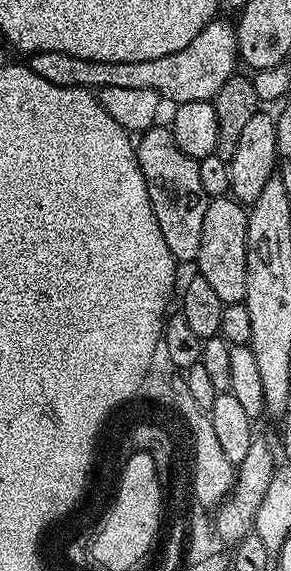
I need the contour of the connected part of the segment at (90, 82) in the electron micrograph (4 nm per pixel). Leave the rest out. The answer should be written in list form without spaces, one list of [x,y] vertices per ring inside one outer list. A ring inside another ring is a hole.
[[[217,18],[207,24],[190,42],[174,54],[146,62],[94,62],[92,59],[76,58],[61,51],[42,51],[33,53],[28,60],[29,67],[36,74],[58,86],[99,90],[106,86],[129,87],[134,89],[152,89],[161,99],[170,100],[173,105],[192,101],[215,99],[218,90],[235,75],[239,63],[237,34],[235,25],[229,20]]]

